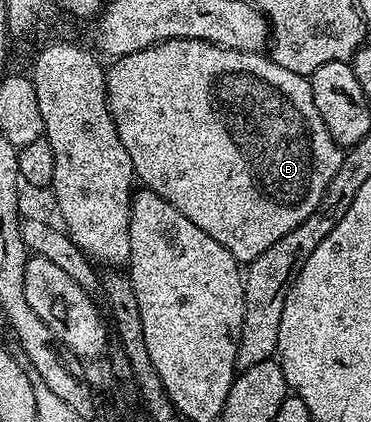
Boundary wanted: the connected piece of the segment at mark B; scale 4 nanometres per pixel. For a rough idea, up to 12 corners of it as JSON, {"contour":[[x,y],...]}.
{"contour":[[166,40],[105,72],[138,183],[240,265],[344,149],[308,77]]}

